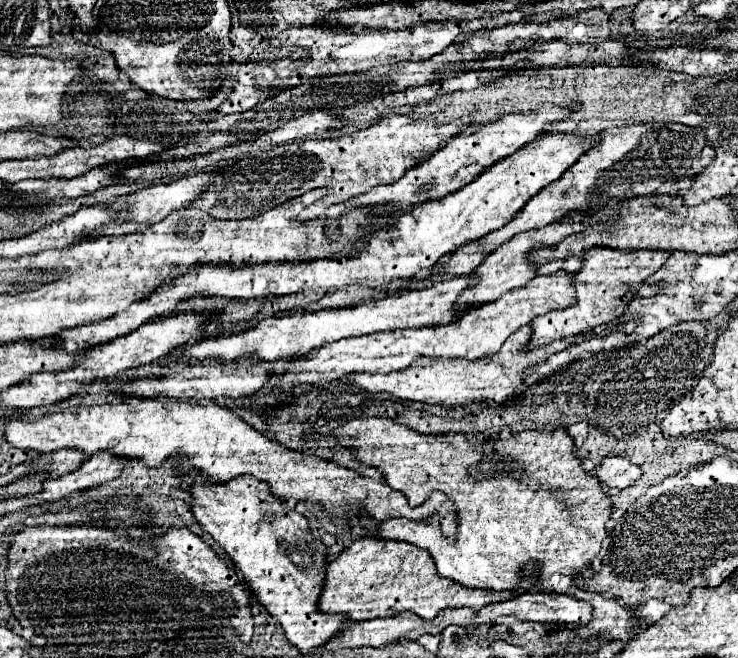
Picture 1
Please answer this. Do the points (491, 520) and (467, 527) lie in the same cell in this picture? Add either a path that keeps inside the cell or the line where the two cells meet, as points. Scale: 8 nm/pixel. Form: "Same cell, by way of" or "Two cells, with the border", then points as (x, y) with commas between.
Same cell, by way of (481, 525)

